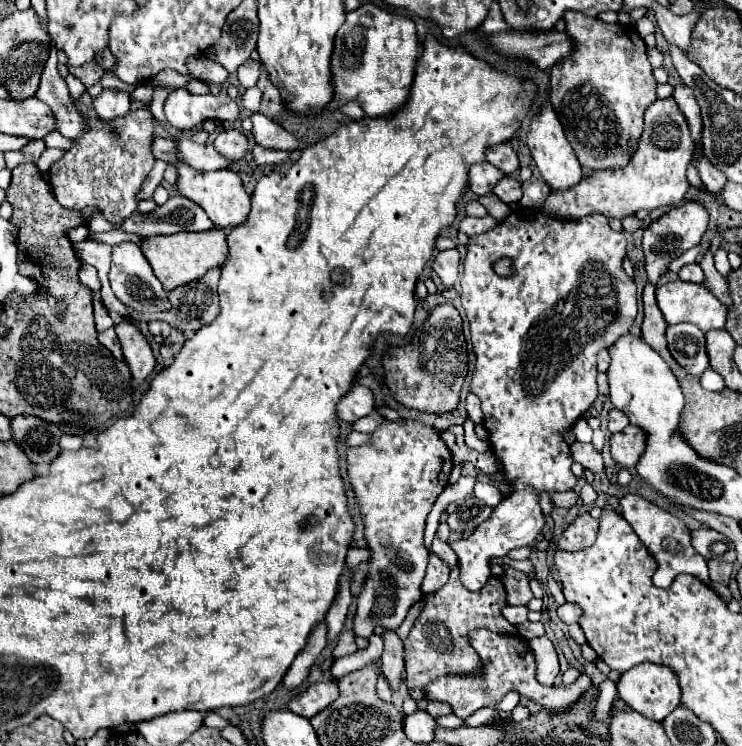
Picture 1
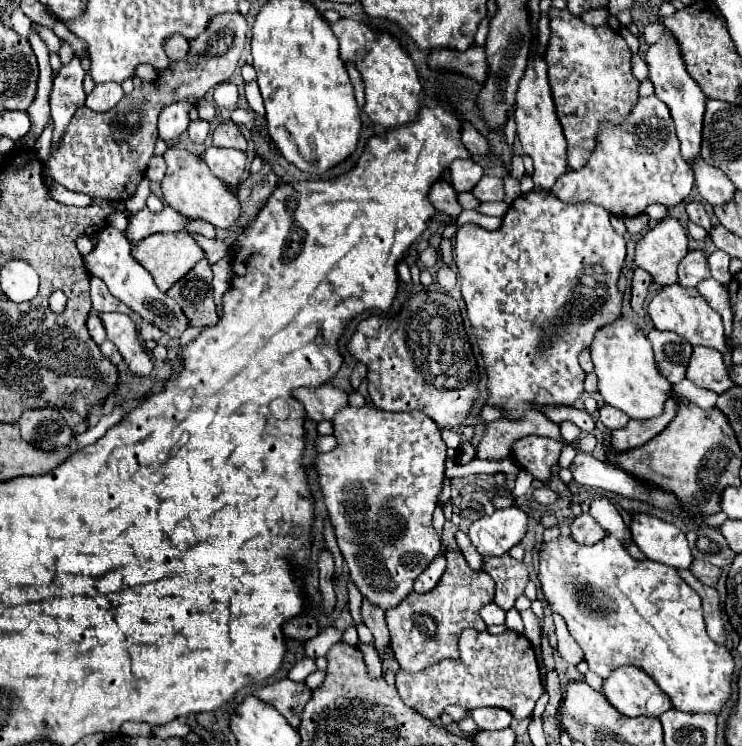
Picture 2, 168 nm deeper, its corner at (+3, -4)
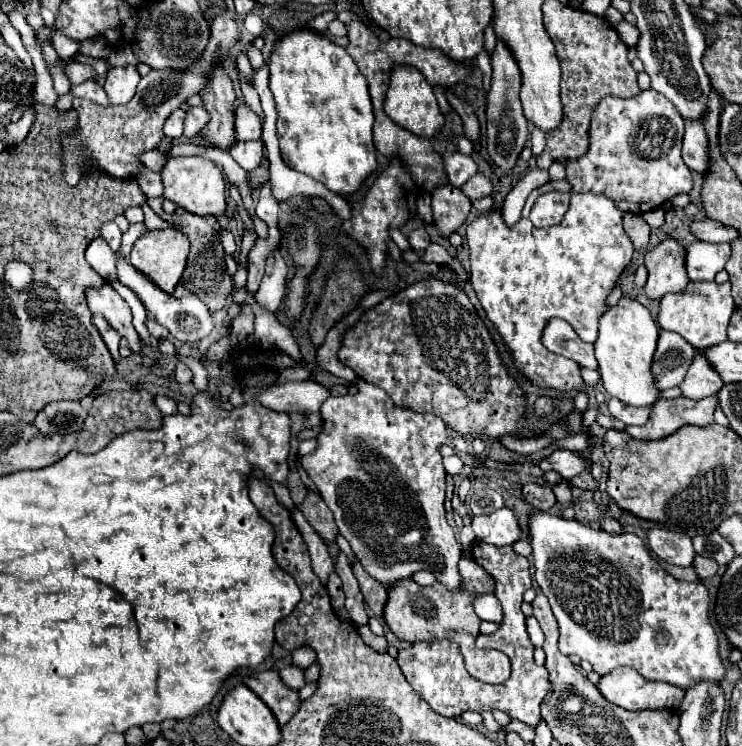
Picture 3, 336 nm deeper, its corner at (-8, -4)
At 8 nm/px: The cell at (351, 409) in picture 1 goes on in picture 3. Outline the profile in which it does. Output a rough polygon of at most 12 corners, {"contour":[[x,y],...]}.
{"contour":[[310,379],[258,395],[274,411],[320,415],[330,389]]}

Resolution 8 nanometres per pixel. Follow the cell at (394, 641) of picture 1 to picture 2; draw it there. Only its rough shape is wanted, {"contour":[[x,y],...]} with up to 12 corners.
{"contour":[[363,597],[361,617],[379,653],[389,647],[385,611]]}

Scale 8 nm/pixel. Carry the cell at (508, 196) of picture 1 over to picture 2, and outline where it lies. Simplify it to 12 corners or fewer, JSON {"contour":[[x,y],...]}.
{"contour":[[483,175],[471,193],[479,201],[503,201],[503,179]]}

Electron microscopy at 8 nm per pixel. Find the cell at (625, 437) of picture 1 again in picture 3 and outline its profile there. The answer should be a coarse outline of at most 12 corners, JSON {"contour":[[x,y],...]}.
{"contour":[[716,397],[660,399],[632,439],[654,441],[682,425],[714,423]]}

